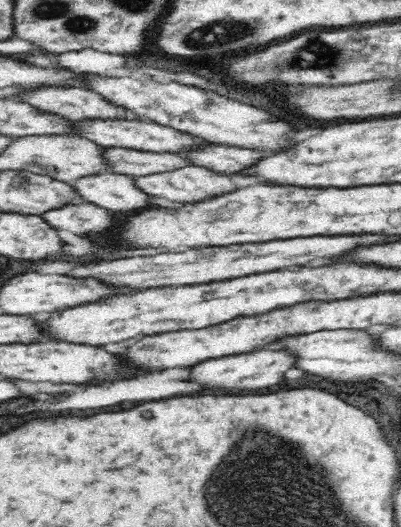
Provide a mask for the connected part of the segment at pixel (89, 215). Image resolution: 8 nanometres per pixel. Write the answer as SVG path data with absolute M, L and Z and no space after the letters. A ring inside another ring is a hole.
M79 201L45 210L38 217L53 229L66 229L81 236L100 234L112 222L112 215L106 209Z

